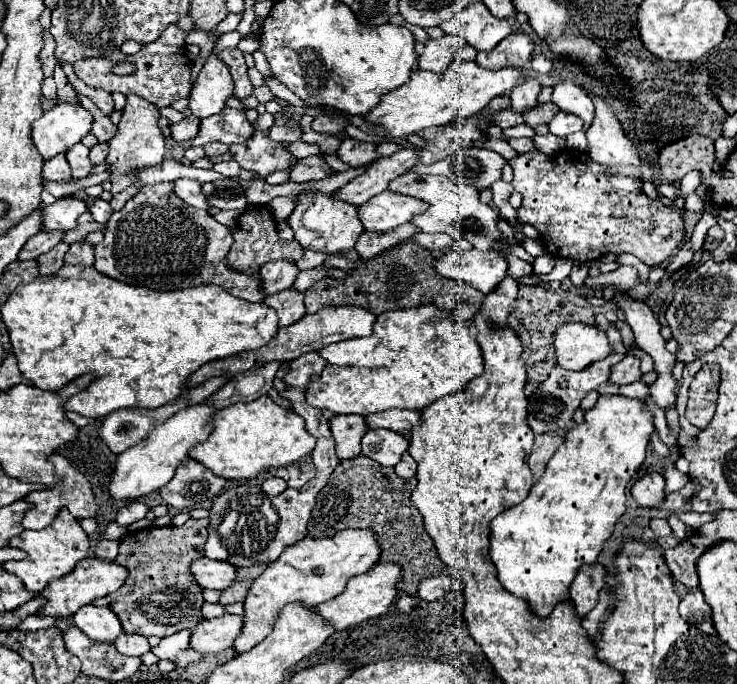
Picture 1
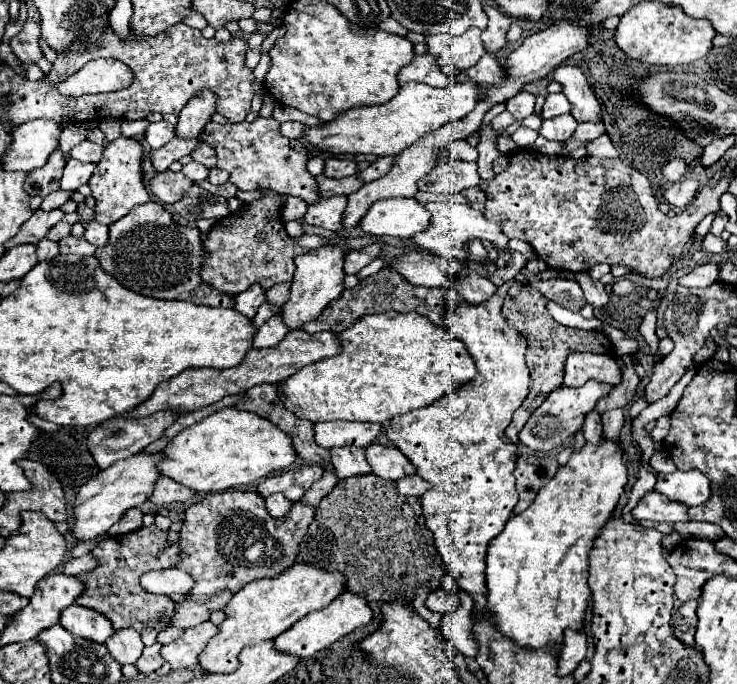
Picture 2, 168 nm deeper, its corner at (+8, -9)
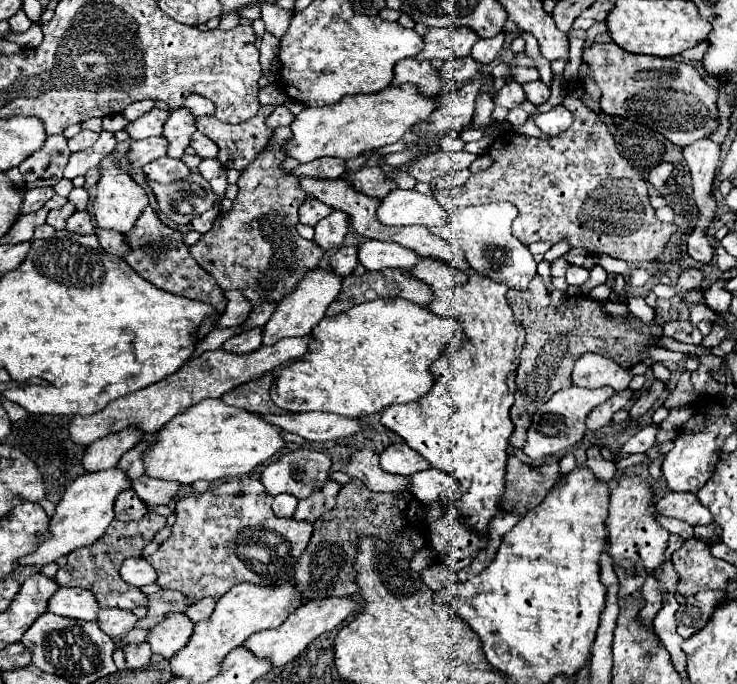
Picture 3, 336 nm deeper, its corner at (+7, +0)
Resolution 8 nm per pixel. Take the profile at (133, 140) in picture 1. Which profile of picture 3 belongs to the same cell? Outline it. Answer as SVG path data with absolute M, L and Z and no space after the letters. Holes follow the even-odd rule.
M107 155L99 167L101 167L101 179L97 183L97 195L93 199L93 215L97 219L97 227L127 233L135 225L135 221L143 213L143 209L149 205L147 195L129 175L125 175L117 169L115 155Z

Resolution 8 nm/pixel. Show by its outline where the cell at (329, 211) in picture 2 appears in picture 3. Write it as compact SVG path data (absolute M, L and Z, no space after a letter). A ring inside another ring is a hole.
M305 199L305 203L299 207L299 221L303 225L311 225L315 227L323 217L331 215L333 207L317 201L317 199Z

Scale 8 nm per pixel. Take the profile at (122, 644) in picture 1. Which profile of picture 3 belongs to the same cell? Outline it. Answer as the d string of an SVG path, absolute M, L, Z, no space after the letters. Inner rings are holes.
M99 609L97 621L109 637L121 637L135 627L137 617L125 609Z

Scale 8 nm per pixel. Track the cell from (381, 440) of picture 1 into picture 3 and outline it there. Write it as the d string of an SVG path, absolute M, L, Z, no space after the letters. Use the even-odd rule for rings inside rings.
M407 443L391 445L381 453L381 469L387 473L411 475L417 471L425 471L429 467L431 465L417 451L413 451Z

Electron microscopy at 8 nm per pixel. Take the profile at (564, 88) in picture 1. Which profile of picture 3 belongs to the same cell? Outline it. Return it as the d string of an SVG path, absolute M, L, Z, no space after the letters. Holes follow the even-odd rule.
M531 81L531 83L523 83L523 91L525 91L525 97L529 103L533 105L541 105L549 99L551 91L547 85L543 85L541 81Z

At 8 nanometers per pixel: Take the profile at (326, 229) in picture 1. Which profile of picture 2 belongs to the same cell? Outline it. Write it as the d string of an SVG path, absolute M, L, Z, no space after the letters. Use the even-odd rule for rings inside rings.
M326 244L326 246L308 250L306 254L294 258L296 272L294 272L294 282L292 282L292 294L290 294L290 300L282 306L282 318L284 318L288 328L296 330L304 322L318 318L322 308L328 302L332 302L332 300L336 300L340 296L340 292L344 290L344 286L342 286L342 280L344 280L344 256L346 256L346 250L342 246Z

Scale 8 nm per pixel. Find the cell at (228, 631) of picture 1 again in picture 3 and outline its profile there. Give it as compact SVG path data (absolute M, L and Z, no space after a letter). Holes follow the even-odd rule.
M171 613L159 625L149 629L147 643L151 645L153 653L163 655L165 659L173 657L181 647L187 645L193 633L193 623L183 613Z

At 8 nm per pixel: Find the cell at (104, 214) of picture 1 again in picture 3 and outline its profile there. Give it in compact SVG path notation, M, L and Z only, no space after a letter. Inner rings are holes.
M97 229L95 231L99 235L99 243L101 247L111 253L111 255L117 255L117 257L125 257L127 255L127 243L125 243L125 237L121 233L115 233L115 231L101 231Z

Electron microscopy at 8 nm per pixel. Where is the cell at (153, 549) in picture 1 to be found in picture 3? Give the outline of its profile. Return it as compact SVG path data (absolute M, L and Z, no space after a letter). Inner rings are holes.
M147 511L143 515L143 519L139 519L139 521L129 521L129 523L111 521L105 535L95 545L77 549L71 553L71 557L67 557L67 565L57 571L55 581L65 587L81 587L81 589L91 591L101 607L119 607L119 609L135 609L139 605L145 607L147 595L143 595L137 587L127 585L119 577L119 569L127 557L141 557L143 547L149 541L153 541L153 535L161 527L165 527L165 517L157 515L153 511Z

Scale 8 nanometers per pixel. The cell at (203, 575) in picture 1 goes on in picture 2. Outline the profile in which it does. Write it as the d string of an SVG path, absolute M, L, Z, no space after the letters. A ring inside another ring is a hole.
M166 568L166 570L154 570L146 572L140 578L140 584L144 590L152 594L168 594L168 596L190 596L190 590L194 588L194 578L178 568Z

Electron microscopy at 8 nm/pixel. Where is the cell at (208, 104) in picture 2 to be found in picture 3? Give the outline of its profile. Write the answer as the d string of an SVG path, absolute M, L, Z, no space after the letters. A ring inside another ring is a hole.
M181 107L177 111L171 111L171 117L163 129L163 137L167 139L167 155L179 159L185 153L185 147L189 145L189 139L195 131L195 117L187 109Z

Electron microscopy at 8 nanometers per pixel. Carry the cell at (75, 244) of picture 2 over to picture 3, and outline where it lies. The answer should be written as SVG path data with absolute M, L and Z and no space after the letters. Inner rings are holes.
M75 211L67 221L67 229L73 233L95 233L95 225L91 221L89 211Z

